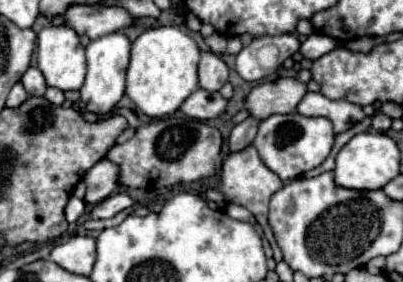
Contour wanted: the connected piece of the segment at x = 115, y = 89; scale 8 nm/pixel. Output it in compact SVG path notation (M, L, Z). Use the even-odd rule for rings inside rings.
M112 32L102 38L90 40L90 44L86 46L86 60L88 60L88 72L86 72L86 80L80 88L82 100L88 102L86 104L88 112L106 114L118 104L118 100L124 94L126 70L130 64L130 40L122 32Z

